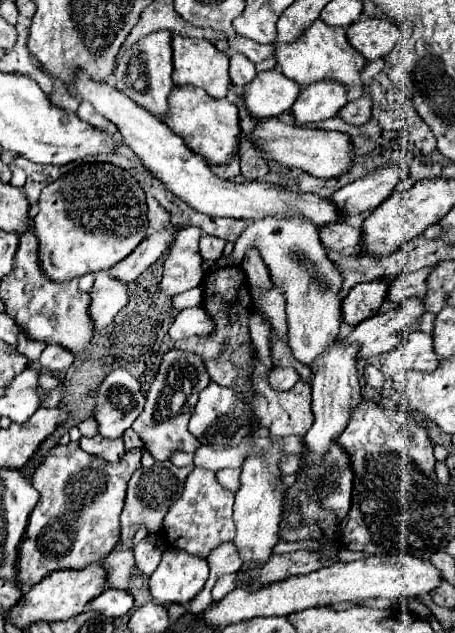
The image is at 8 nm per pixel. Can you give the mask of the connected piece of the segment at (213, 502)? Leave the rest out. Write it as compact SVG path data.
M195 466L193 472L187 476L181 498L169 508L169 512L165 516L163 534L173 548L181 548L189 554L207 558L207 554L215 546L235 538L233 492L229 492L217 484L215 472Z

